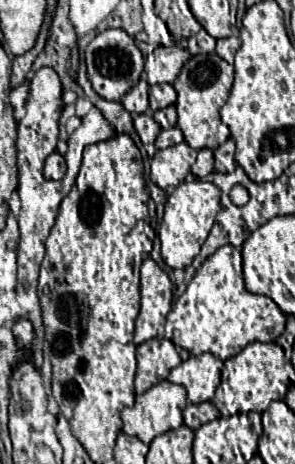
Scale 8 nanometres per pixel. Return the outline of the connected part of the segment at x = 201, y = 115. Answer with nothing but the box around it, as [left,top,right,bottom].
[173,54,233,150]

